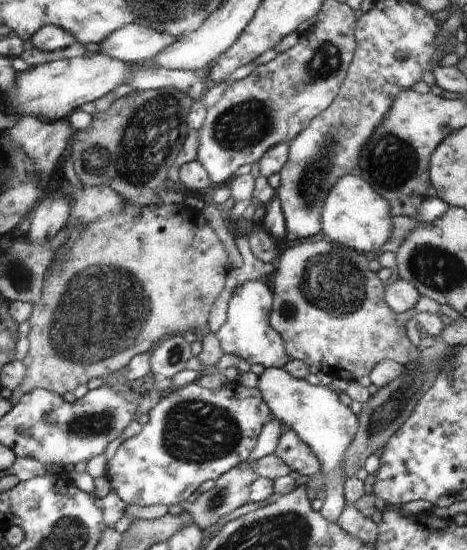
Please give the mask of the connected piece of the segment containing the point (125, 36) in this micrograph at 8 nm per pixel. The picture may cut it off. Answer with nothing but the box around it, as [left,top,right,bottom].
[100,23,179,63]

